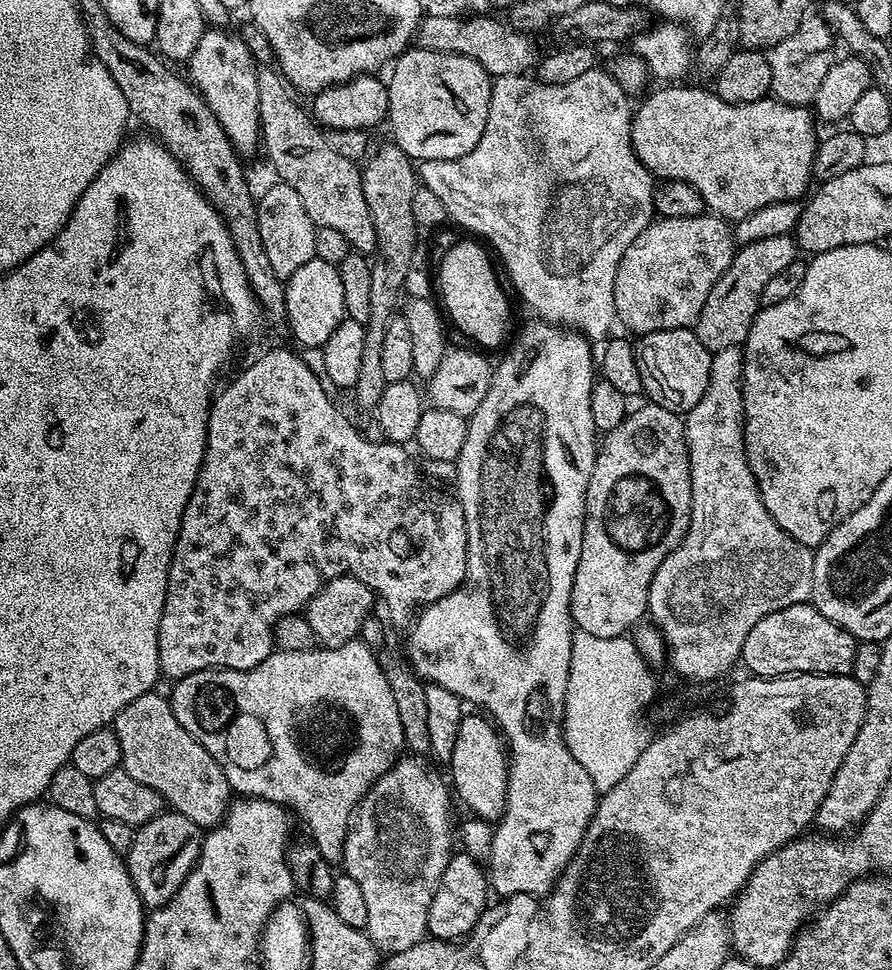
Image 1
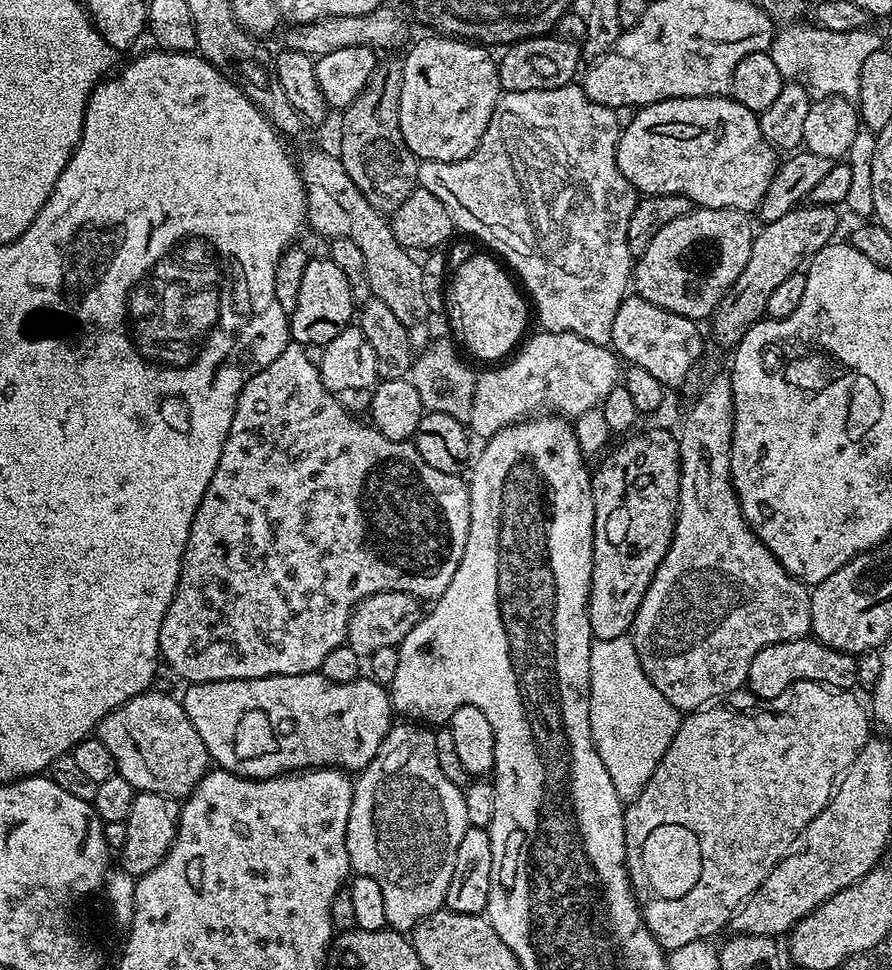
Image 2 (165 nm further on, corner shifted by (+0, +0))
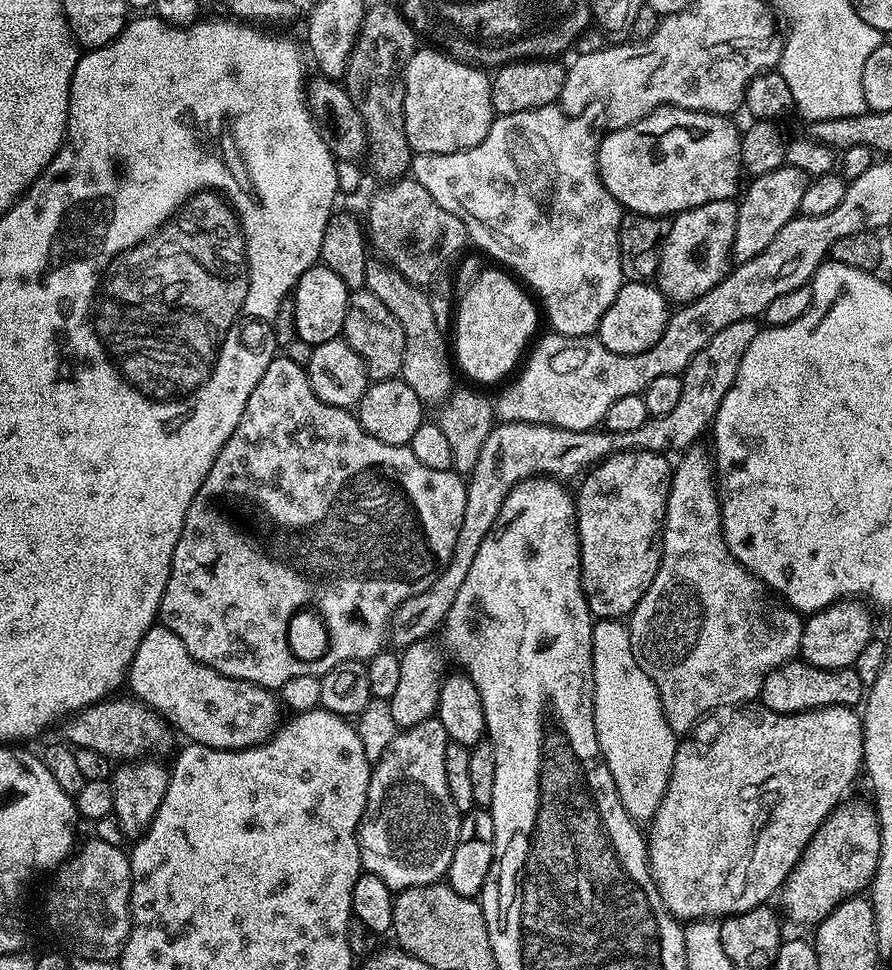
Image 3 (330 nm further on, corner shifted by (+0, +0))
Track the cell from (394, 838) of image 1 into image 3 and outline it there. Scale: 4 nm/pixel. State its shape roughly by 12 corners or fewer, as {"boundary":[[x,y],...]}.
{"boundary":[[442,722],[372,766],[360,863],[393,890],[443,881],[462,813]]}

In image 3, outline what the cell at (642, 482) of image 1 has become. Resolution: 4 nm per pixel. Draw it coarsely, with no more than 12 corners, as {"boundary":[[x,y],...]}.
{"boundary":[[621,452],[575,493],[593,617],[658,574],[673,465]]}

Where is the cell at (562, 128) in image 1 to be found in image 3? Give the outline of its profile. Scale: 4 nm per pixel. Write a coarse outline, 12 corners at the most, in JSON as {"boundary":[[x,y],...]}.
{"boundary":[[587,115],[496,116],[411,179],[593,335],[626,283]]}

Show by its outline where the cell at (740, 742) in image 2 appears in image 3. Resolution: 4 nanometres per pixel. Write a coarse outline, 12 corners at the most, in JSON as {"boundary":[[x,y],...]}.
{"boundary":[[856,708],[677,743],[646,838],[684,922],[767,905],[864,767]]}

